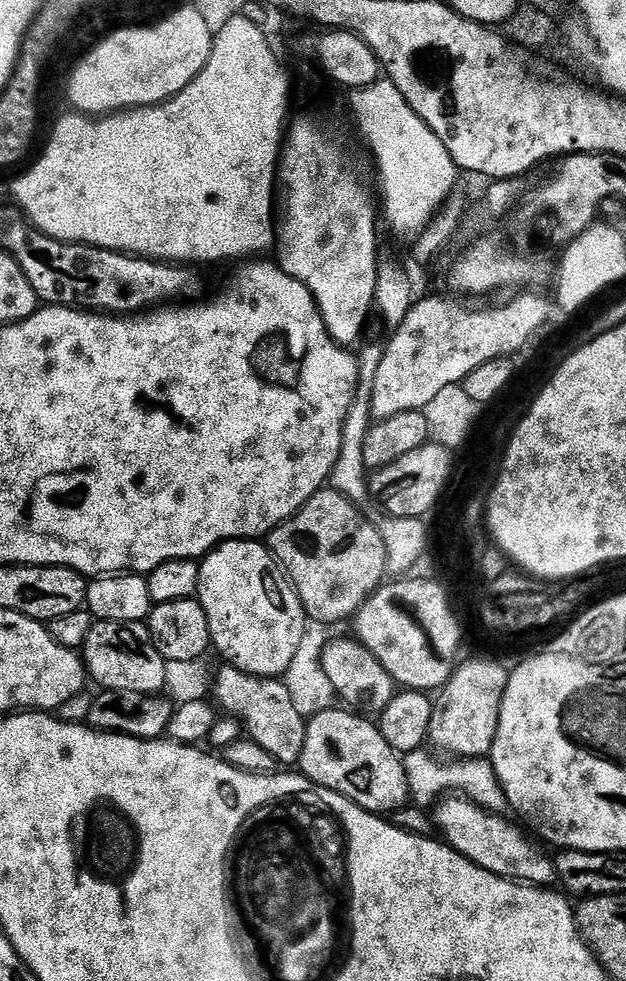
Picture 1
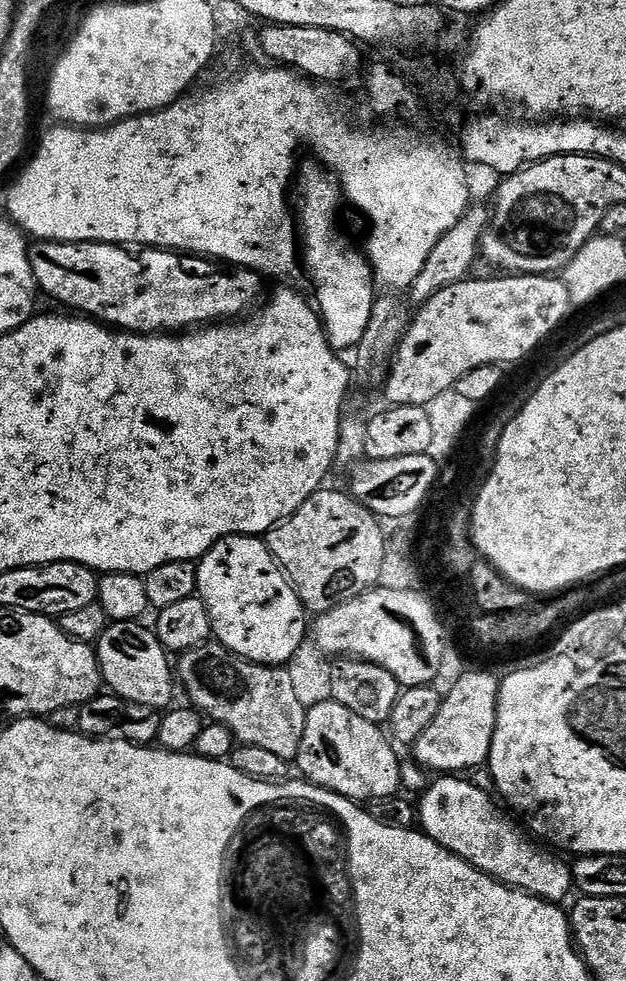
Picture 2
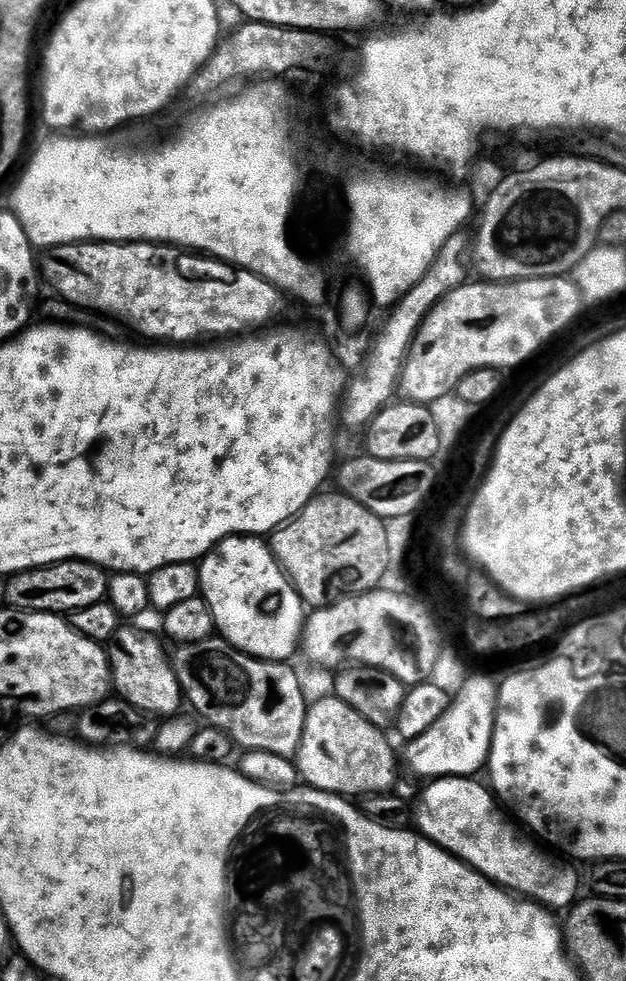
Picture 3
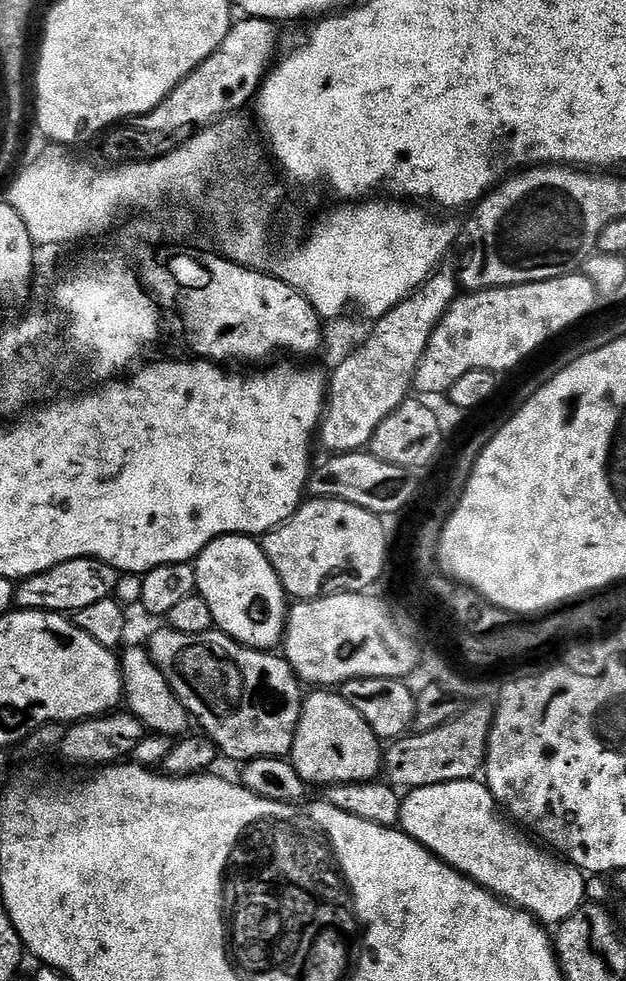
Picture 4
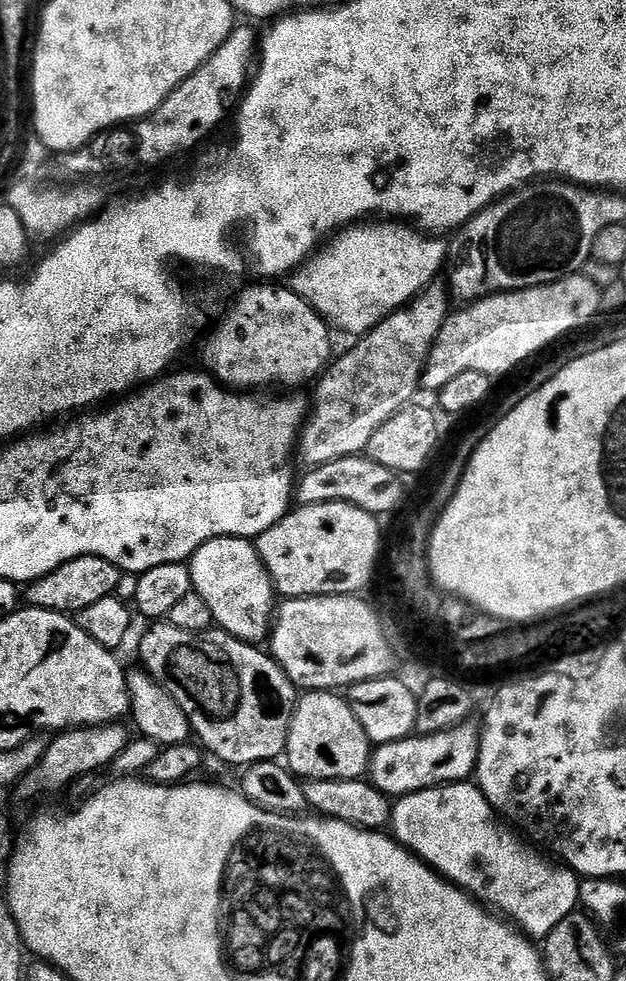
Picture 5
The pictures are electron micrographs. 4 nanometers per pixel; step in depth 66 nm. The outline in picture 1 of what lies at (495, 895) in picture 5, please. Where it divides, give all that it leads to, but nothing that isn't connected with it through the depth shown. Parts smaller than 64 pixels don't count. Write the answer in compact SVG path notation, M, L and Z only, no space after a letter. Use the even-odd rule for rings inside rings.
M448 794L434 805L434 824L449 848L460 852L479 868L490 870L495 876L533 886L552 886L557 883L553 857L543 852L539 843L531 844L503 815L487 812L469 796Z

